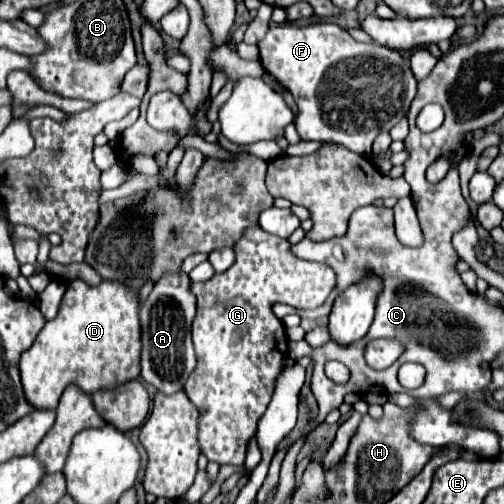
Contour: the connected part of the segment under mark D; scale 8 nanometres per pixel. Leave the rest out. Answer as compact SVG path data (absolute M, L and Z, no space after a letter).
M74 279L62 299L58 315L48 321L20 359L26 399L36 409L56 409L66 385L76 383L86 393L114 389L140 375L140 297L116 281L88 285Z

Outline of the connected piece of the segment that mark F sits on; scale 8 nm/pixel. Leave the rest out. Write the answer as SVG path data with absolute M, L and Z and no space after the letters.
M336 23L274 25L258 49L264 69L292 93L298 105L296 129L302 141L332 141L370 155L376 135L390 131L408 113L416 95L416 79L398 51L358 43Z

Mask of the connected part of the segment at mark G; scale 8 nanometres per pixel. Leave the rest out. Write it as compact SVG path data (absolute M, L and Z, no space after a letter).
M260 225L248 227L234 245L234 265L204 283L192 283L192 293L198 299L198 311L192 323L192 341L198 363L188 377L184 391L200 413L200 449L208 461L216 461L218 465L244 465L248 443L256 435L258 419L264 415L272 399L274 385L284 371L284 359L288 357L288 337L284 325L280 325L280 319L272 313L272 305L280 302L299 309L320 307L336 287L336 273L332 267L316 261L304 261L296 257L290 247L292 245L286 239L262 231Z

